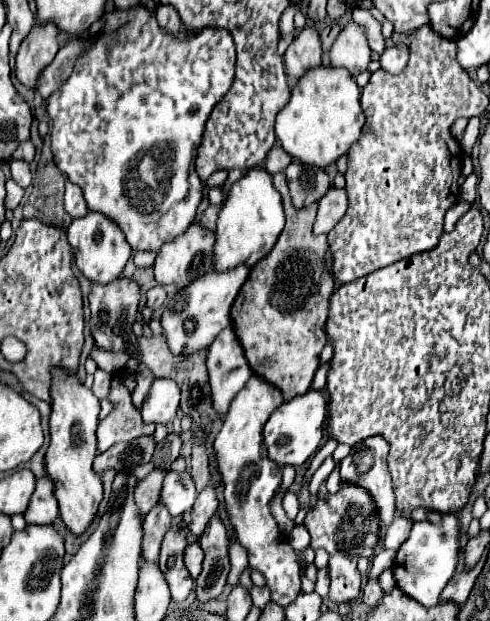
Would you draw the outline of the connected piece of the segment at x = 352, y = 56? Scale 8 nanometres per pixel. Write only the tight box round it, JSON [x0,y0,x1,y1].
[330,21,372,77]

